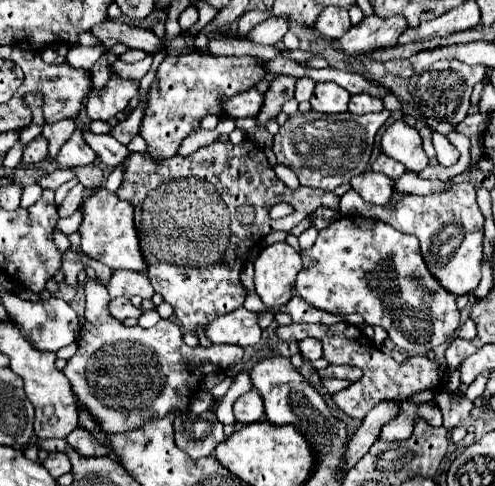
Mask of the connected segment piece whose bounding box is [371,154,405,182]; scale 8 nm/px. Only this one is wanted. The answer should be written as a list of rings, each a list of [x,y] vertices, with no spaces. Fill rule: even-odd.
[[[379,154],[379,156],[377,156],[377,160],[373,162],[371,170],[385,174],[385,176],[391,178],[393,182],[397,182],[397,180],[405,174],[405,166],[399,164],[399,162],[395,162],[395,160],[391,160],[391,158],[385,158],[385,154]]]

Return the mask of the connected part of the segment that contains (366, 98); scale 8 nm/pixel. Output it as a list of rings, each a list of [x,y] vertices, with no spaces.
[[[353,94],[349,100],[349,112],[351,114],[369,114],[369,112],[381,112],[385,106],[379,98],[369,94]]]

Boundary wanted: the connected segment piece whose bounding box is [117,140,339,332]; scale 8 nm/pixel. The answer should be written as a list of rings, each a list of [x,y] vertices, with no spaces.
[[[243,140],[241,144],[213,142],[205,148],[199,148],[195,154],[175,154],[173,158],[161,164],[153,164],[147,152],[131,152],[123,160],[123,182],[117,190],[117,196],[121,200],[131,202],[135,208],[139,248],[147,264],[147,276],[155,292],[163,296],[163,302],[173,306],[179,324],[191,332],[197,332],[199,328],[203,330],[209,322],[243,306],[247,292],[239,282],[239,272],[247,262],[247,254],[255,240],[261,240],[271,230],[275,230],[275,224],[269,216],[271,206],[279,202],[293,206],[293,214],[279,220],[279,228],[289,226],[289,222],[293,228],[321,206],[339,210],[339,196],[333,192],[305,186],[295,190],[287,188],[275,176],[263,148],[251,140]]]

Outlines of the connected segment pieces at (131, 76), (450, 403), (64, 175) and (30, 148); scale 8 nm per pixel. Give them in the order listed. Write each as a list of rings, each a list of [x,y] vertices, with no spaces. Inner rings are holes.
[[[147,56],[147,58],[141,60],[141,62],[135,62],[135,64],[127,64],[127,62],[123,62],[123,60],[115,60],[109,68],[111,68],[111,72],[115,72],[119,78],[139,82],[139,80],[143,78],[143,74],[151,68],[151,62],[153,62],[151,56]]]
[[[465,386],[459,388],[461,394],[459,396],[453,396],[451,392],[447,392],[445,388],[439,388],[435,392],[435,402],[437,406],[441,408],[441,414],[443,414],[443,426],[447,430],[453,430],[455,426],[459,426],[467,416],[469,416],[469,410],[473,406],[471,400],[467,400],[467,396],[463,396],[465,392]]]
[[[57,168],[55,172],[51,172],[49,176],[45,176],[45,178],[41,178],[39,180],[39,184],[43,186],[43,189],[51,189],[53,191],[57,190],[62,184],[67,182],[67,180],[71,180],[71,178],[75,178],[75,172],[73,170],[63,170],[63,168]]]
[[[37,136],[33,142],[27,144],[27,148],[23,152],[23,162],[29,164],[29,166],[33,166],[33,164],[41,162],[47,156],[47,152],[49,152],[47,138],[45,136]]]

